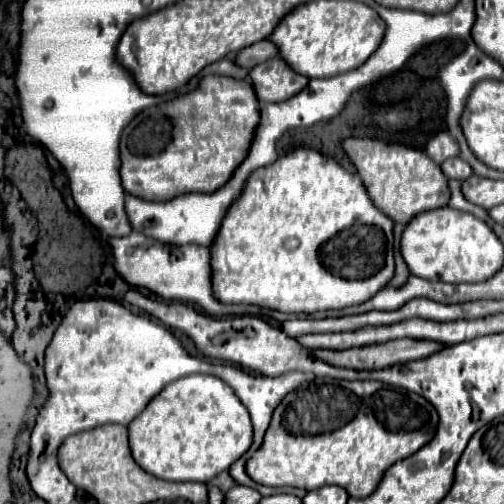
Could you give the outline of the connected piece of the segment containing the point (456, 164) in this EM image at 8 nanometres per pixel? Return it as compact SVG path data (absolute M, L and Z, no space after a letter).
M456 157L456 159L448 159L448 161L444 161L444 163L440 165L440 169L444 171L444 175L446 175L448 179L458 179L458 181L462 181L464 177L468 177L468 175L472 173L472 169L470 169L470 165L468 165L466 161L462 161L460 157Z

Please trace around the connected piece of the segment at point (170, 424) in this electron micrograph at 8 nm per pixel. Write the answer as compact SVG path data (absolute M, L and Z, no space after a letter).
M186 375L168 383L128 425L134 461L166 481L208 483L248 451L252 423L234 391L214 375Z

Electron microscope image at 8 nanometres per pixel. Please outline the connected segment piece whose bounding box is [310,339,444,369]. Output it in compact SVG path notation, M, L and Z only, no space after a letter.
M396 339L392 343L376 343L372 347L350 347L348 351L328 351L312 349L312 357L326 361L336 367L350 369L384 369L396 363L406 363L414 359L424 359L440 351L440 343L416 341L416 339Z

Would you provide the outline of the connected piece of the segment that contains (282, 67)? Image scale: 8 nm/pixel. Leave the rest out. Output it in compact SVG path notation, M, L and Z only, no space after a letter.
M272 57L250 69L248 79L260 103L278 103L290 99L308 85L308 79L294 73L282 59Z

